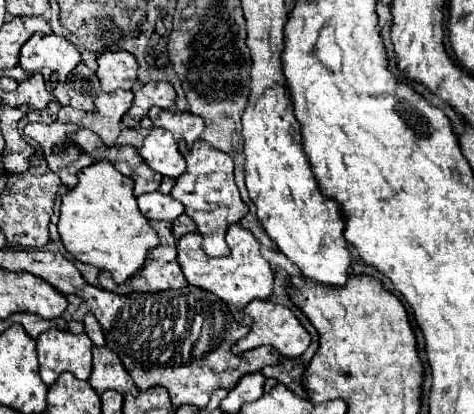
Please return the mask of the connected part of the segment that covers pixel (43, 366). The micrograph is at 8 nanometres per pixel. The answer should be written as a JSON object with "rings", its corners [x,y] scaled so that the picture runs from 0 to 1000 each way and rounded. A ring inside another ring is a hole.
{"rings":[[[101,795],[76,819],[84,911],[105,935],[127,901],[148,896],[160,915],[190,915],[194,901],[194,824],[181,804],[148,804]]]}

